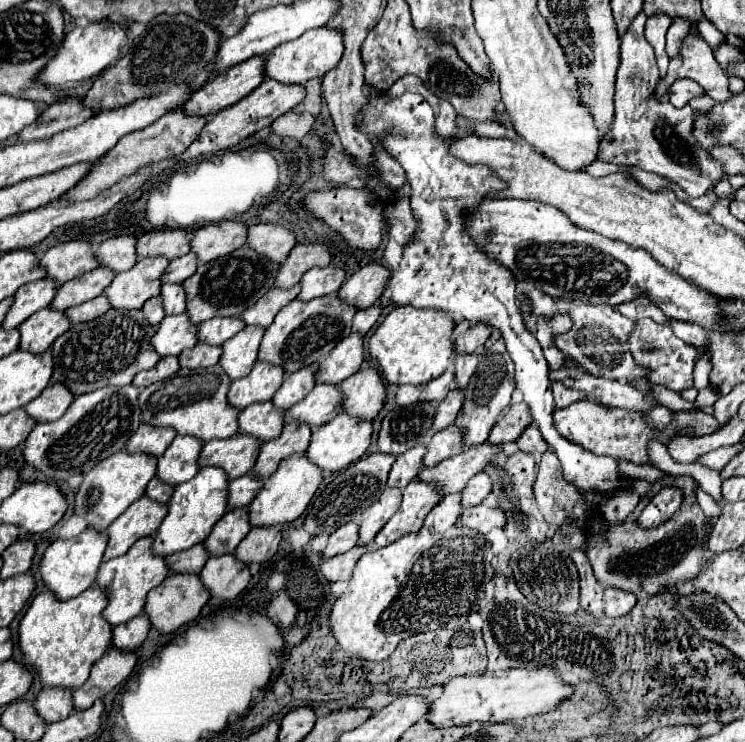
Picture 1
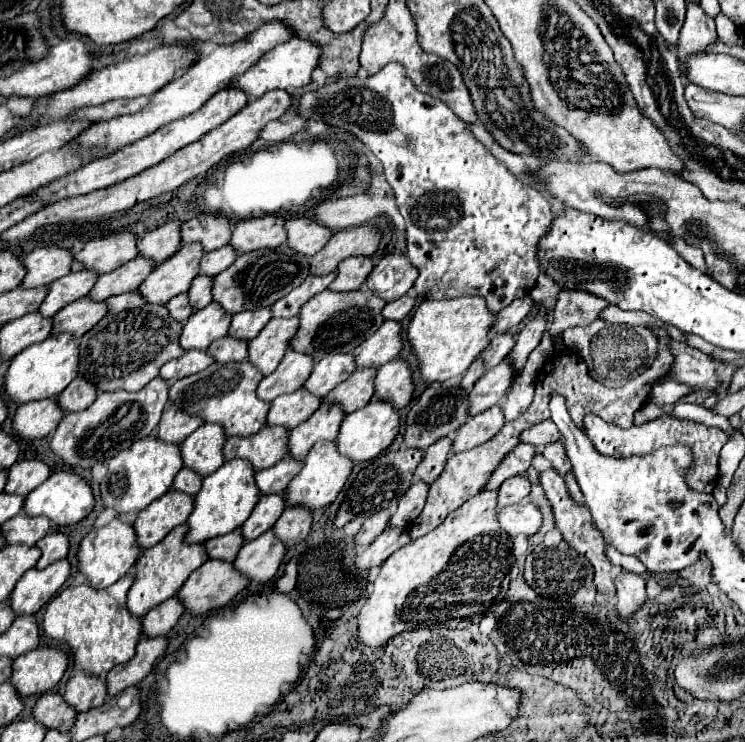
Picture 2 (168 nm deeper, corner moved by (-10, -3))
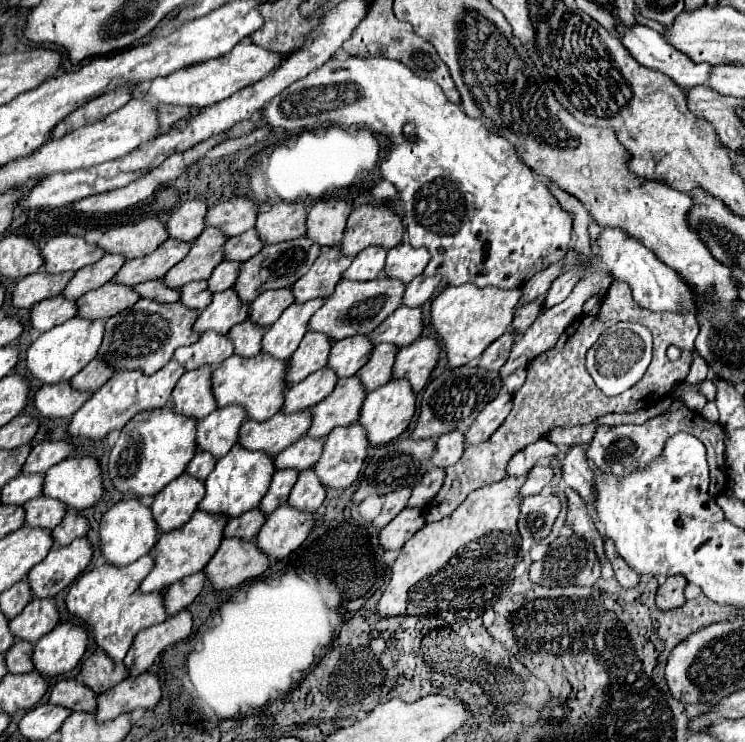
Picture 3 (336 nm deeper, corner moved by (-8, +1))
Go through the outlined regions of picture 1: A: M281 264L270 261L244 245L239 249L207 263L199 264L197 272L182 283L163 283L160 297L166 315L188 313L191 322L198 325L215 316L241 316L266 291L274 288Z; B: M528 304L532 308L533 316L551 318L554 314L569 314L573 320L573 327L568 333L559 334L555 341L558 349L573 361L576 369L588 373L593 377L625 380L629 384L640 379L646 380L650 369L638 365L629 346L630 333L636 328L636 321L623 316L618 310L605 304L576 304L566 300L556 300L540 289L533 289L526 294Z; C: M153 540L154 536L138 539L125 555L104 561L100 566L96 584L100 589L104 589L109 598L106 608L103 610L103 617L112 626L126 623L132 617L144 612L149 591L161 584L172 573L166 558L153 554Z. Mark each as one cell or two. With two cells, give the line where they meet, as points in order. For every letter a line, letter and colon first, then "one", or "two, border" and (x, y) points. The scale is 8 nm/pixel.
A: two, border (182, 283), (185, 292), (186, 311)
B: one
C: one

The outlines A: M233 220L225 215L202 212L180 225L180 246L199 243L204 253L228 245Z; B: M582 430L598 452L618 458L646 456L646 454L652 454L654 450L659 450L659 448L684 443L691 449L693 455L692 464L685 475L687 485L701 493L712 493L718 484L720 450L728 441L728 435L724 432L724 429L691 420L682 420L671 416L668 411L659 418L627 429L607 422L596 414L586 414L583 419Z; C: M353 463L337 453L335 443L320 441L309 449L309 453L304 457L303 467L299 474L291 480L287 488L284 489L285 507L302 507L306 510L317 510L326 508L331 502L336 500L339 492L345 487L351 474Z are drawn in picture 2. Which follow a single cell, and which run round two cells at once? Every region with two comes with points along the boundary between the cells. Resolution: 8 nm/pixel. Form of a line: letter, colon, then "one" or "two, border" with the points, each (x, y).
A: one
B: one
C: one

